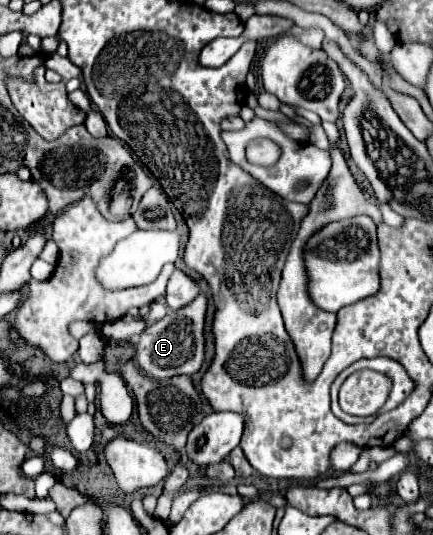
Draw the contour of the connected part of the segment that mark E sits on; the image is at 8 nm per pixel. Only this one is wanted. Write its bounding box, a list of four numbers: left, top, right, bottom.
[137,293,207,379]

